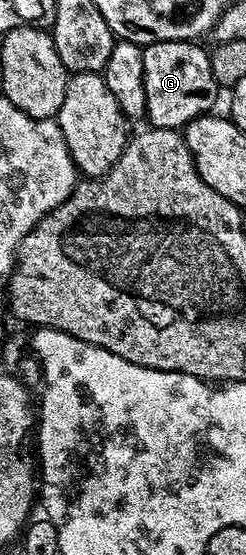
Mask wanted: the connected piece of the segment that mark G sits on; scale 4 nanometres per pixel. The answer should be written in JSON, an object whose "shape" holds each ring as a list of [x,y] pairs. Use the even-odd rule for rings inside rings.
{"shape":[[[199,41],[190,42],[155,42],[143,47],[144,75],[146,76],[146,118],[155,129],[180,130],[188,125],[190,120],[201,118],[209,113],[216,102],[216,97],[222,94],[222,88],[214,80],[214,72],[210,68],[210,54],[200,47]]]}

